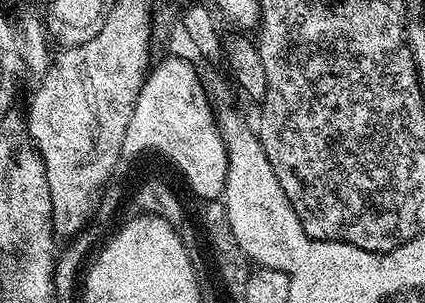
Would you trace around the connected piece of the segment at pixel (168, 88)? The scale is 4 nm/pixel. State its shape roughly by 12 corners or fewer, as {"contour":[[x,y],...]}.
{"contour":[[154,63],[122,157],[158,152],[224,197],[227,150],[197,68]]}

